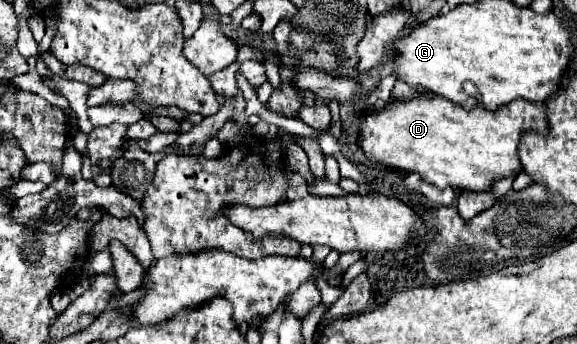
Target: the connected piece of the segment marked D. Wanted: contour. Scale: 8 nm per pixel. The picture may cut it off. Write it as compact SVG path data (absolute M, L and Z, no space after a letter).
M424 96L408 102L390 102L388 106L376 108L368 112L360 126L360 146L370 156L372 162L382 162L386 166L416 172L426 182L432 182L438 188L458 188L458 190L474 190L484 192L492 190L492 182L508 176L516 176L522 166L518 158L518 142L524 132L548 132L548 118L540 104L528 102L524 98L512 100L510 104L500 106L498 110L484 110L484 106L474 106L472 110L464 110L454 102L448 102L440 96Z

